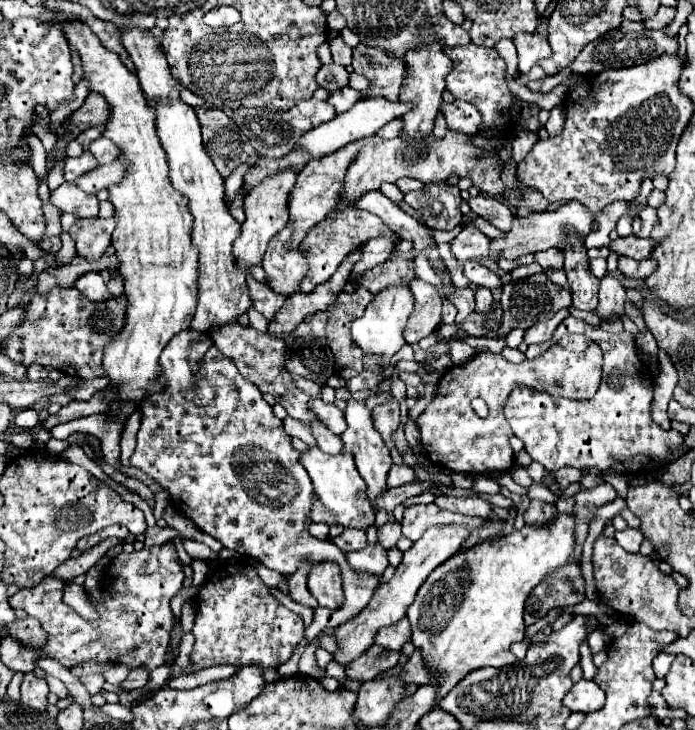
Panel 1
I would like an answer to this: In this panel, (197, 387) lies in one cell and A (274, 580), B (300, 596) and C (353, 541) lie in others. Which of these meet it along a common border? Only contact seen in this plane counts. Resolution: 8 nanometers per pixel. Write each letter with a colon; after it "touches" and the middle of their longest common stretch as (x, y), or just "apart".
A: touches (272, 569)
B: touches (301, 564)
C: touches (338, 546)

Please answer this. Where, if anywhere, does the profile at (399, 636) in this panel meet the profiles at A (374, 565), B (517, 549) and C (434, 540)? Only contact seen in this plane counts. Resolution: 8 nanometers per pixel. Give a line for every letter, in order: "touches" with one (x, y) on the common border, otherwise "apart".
A: apart
B: touches (410, 627)
C: touches (387, 626)

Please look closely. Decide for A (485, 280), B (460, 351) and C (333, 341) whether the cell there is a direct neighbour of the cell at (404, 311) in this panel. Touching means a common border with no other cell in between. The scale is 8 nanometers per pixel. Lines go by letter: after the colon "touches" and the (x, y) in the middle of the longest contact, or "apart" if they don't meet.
A: apart
B: apart
C: touches (351, 332)

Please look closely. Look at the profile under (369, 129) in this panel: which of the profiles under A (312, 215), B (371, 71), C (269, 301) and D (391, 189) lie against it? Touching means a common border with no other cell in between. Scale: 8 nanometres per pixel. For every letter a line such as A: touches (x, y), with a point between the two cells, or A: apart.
A: touches (343, 146)
B: touches (379, 97)
C: apart
D: apart

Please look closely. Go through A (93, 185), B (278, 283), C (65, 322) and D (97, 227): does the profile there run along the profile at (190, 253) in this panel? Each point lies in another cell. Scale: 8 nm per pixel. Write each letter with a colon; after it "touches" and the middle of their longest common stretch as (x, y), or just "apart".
A: touches (121, 176)
B: apart
C: touches (116, 335)
D: touches (112, 233)

